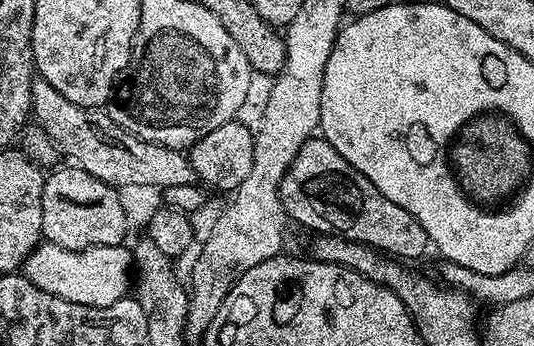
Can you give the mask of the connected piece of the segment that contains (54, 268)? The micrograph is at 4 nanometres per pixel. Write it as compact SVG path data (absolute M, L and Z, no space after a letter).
M42 241L31 251L22 268L22 274L38 285L38 289L46 289L46 293L54 293L54 297L91 307L114 305L114 301L125 298L134 279L133 271L132 253L127 246L71 251L47 241Z

